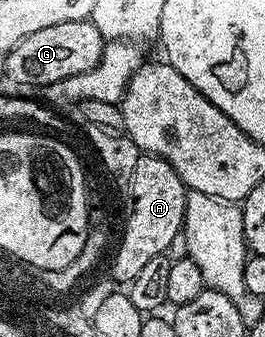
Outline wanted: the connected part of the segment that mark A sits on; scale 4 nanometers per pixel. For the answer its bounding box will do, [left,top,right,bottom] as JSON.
[113,153,187,284]

